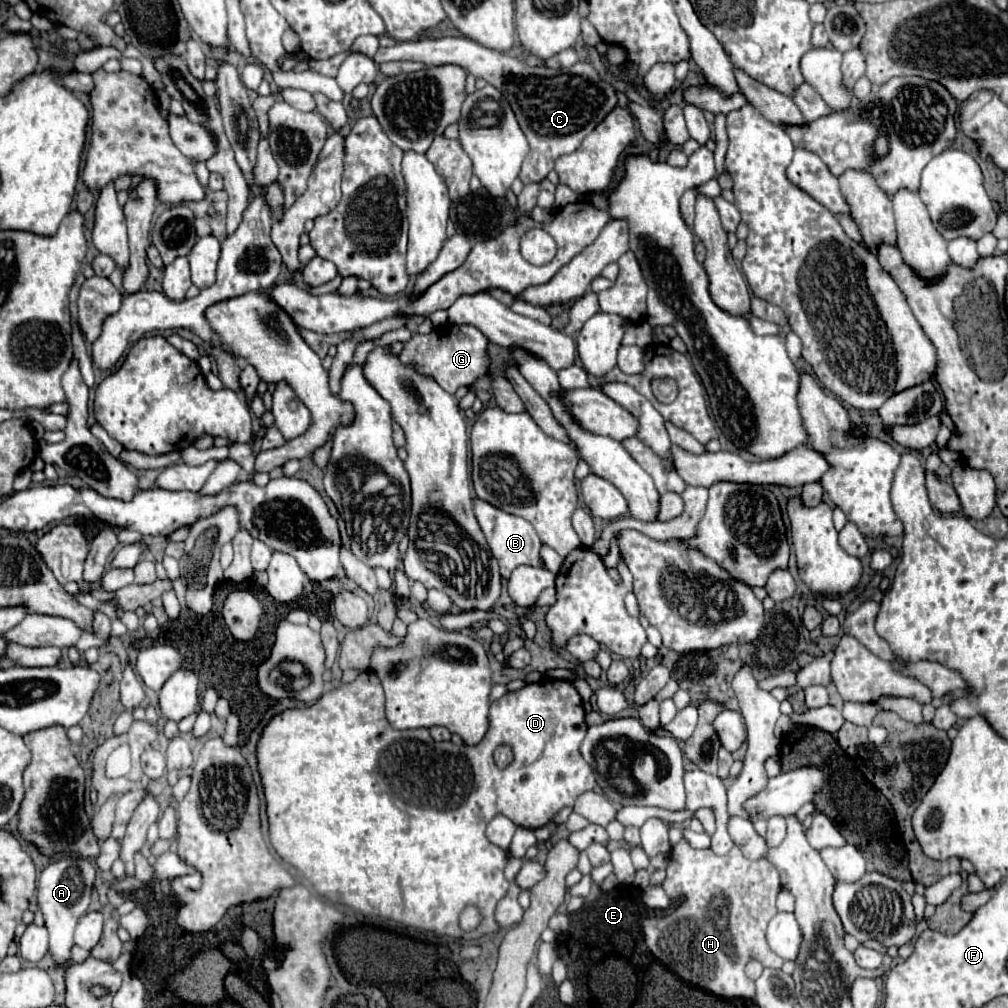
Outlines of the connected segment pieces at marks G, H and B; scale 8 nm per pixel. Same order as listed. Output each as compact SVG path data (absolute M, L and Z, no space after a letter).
M446 323L442 325L444 329L434 329L430 335L420 335L416 333L408 343L404 343L404 349L400 353L402 361L410 365L418 365L422 373L434 377L442 389L454 395L458 387L470 387L476 383L480 377L490 373L490 357L488 357L488 339L486 335L476 329L474 325L452 325Z
M684 839L672 849L668 877L662 883L668 897L680 897L680 905L664 917L642 917L638 921L644 941L652 955L660 959L668 969L682 979L700 985L720 997L754 997L754 981L744 973L744 965L750 959L758 959L764 967L782 967L782 959L766 943L766 925L776 913L776 895L780 893L778 871L764 859L750 861L738 847L732 847L726 855L718 857L712 849L692 849Z
M474 499L474 513L476 513L476 519L480 523L480 529L484 531L486 535L486 541L492 549L492 555L498 559L498 565L500 565L500 575L504 579L510 577L512 569L518 567L518 565L534 565L534 567L544 567L542 561L540 561L540 537L538 533L534 531L534 527L522 519L522 517L516 517L512 513L506 513L498 507L494 507L492 503L484 501L484 499Z

